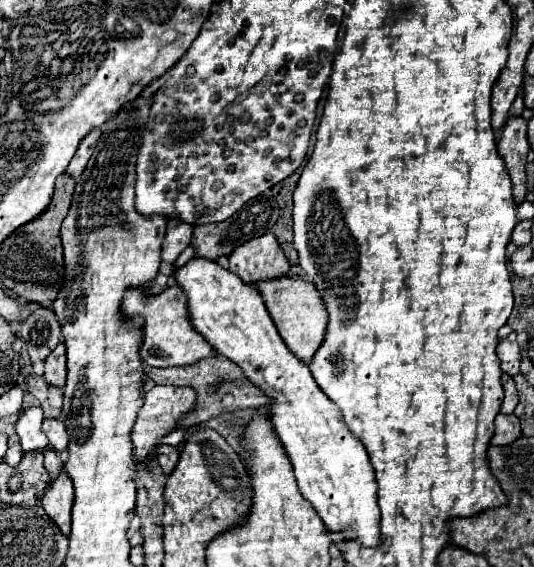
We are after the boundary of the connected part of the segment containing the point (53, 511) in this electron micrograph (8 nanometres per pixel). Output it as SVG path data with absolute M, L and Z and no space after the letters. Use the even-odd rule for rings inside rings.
M62 472L58 476L58 480L54 482L54 486L50 490L46 490L46 494L42 498L42 506L48 512L48 516L56 522L60 532L66 534L66 536L70 534L72 504L74 504L72 480L70 480L70 476L66 472Z

